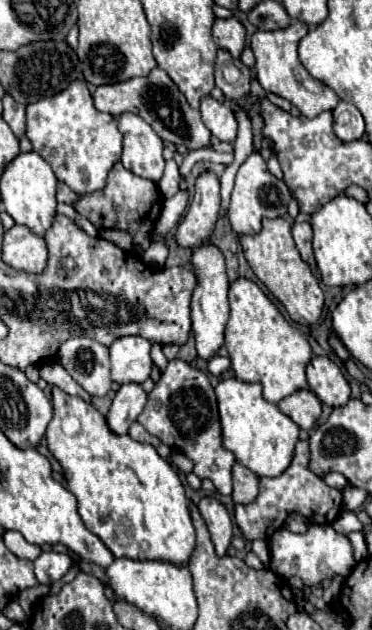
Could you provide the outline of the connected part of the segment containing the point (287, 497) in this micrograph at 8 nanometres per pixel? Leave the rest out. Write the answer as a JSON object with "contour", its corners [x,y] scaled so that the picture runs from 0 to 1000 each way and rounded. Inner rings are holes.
{"contour":[[[798,700],[793,722],[782,738],[750,757],[702,757],[696,760],[696,786],[685,795],[664,802],[632,805],[632,827],[642,827],[642,840],[659,856],[723,856],[723,846],[761,837],[777,814],[809,814],[836,830],[884,833],[922,811],[922,789],[911,776],[884,773],[868,760],[841,754],[825,741],[831,732],[831,706],[825,700]],[[642,811],[642,821],[637,821]]]}

